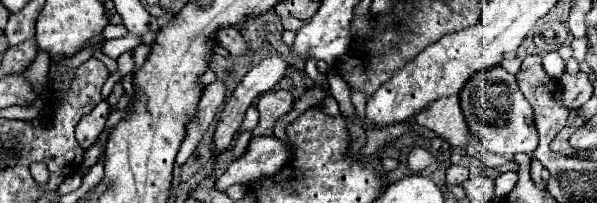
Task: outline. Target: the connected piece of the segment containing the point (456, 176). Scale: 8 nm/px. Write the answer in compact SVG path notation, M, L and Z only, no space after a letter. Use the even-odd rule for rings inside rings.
M452 164L446 170L446 182L448 184L462 184L464 180L468 180L468 168L462 164Z

